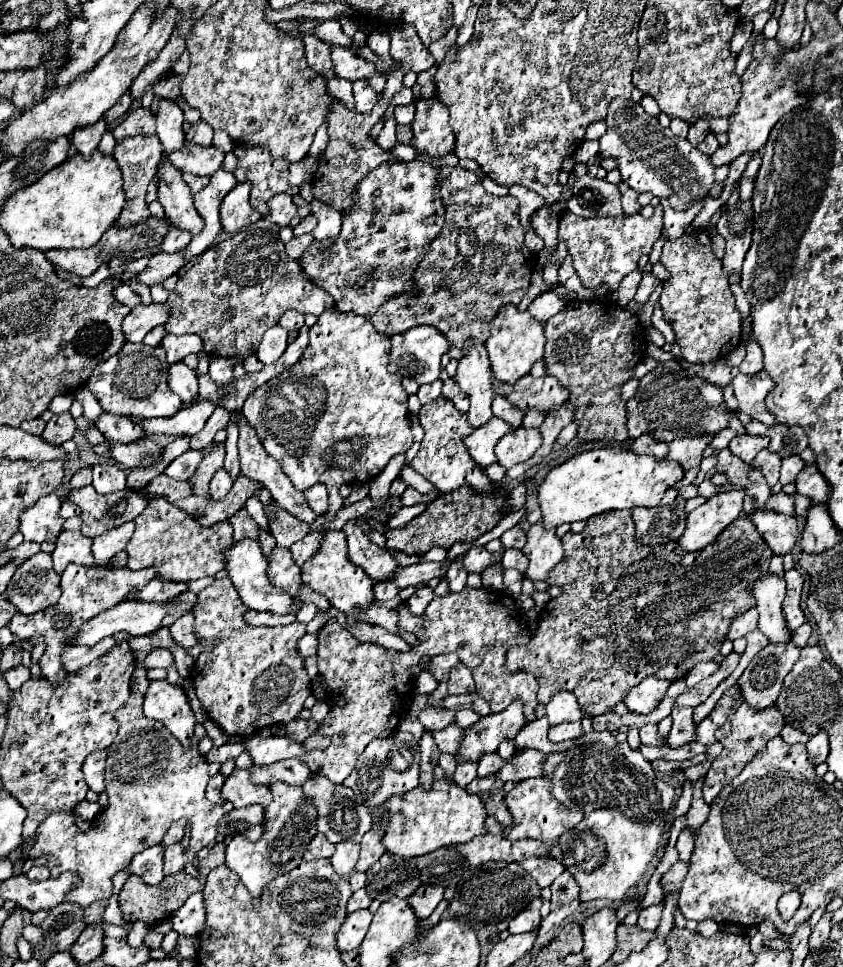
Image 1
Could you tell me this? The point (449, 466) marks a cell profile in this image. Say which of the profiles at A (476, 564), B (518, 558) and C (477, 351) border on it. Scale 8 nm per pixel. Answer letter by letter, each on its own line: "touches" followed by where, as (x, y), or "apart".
A: apart
B: apart
C: touches (467, 421)

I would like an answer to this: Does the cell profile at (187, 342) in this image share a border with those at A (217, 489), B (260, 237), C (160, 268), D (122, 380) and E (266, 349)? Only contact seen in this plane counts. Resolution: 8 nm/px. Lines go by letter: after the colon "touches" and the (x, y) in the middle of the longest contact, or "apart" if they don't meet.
A: apart
B: touches (189, 333)
C: apart
D: touches (165, 354)
E: apart

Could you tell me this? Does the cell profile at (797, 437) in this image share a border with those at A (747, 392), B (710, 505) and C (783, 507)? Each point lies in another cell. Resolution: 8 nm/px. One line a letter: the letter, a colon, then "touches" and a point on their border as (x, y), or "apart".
A: touches (764, 423)
B: apart
C: apart

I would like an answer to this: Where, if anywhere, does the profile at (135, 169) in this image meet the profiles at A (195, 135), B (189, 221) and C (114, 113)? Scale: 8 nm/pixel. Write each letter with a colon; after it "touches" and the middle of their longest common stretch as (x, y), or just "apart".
A: apart
B: touches (156, 168)
C: apart

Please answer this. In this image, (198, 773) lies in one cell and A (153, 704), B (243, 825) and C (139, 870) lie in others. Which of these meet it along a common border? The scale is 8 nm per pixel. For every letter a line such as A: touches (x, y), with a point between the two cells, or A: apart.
A: touches (163, 725)
B: touches (225, 816)
C: touches (139, 852)

